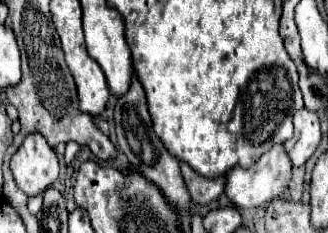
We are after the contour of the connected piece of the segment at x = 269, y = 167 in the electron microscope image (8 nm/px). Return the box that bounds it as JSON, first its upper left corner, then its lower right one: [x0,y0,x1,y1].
[225,145,293,207]

